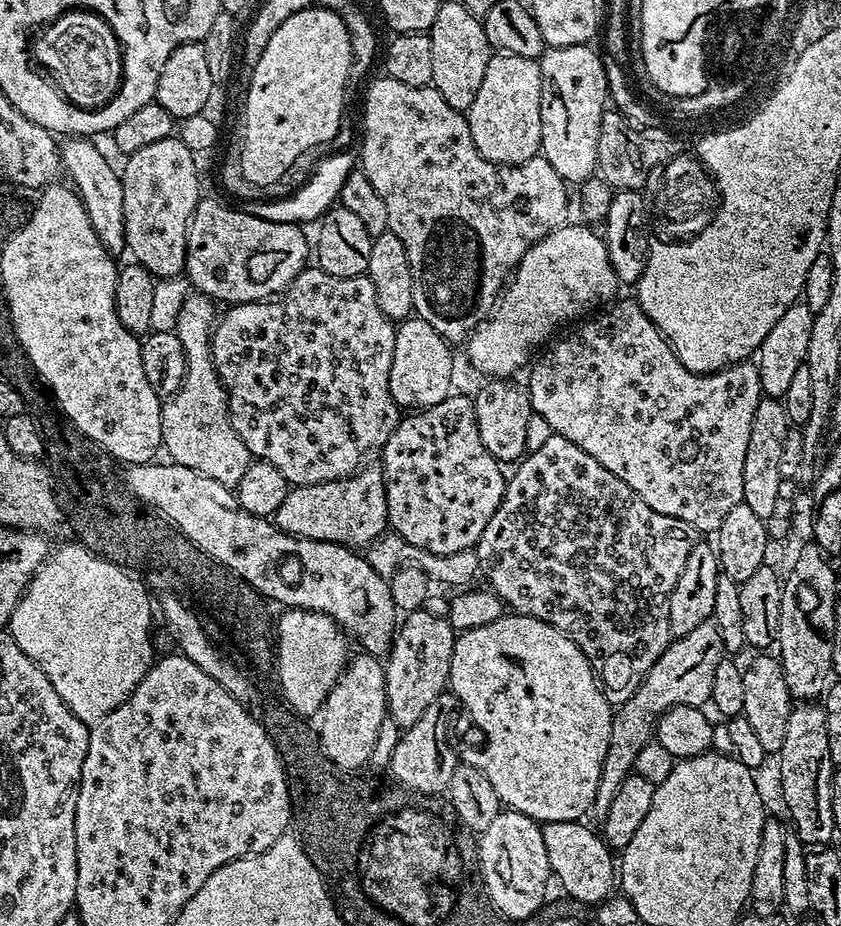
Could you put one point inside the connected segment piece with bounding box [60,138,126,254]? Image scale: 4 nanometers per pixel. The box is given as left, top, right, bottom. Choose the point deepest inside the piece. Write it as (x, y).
(97, 182)

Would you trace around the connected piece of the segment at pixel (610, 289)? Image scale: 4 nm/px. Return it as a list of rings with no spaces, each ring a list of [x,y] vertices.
[[[583,223],[571,224],[554,229],[520,259],[520,264],[512,273],[494,311],[471,336],[467,337],[468,360],[484,378],[511,377],[511,372],[518,371],[524,363],[527,365],[533,359],[532,351],[540,347],[543,349],[557,335],[555,332],[563,324],[587,317],[593,310],[599,309],[617,295],[615,292],[616,288],[618,289],[618,281],[608,257],[608,245],[597,233],[596,236],[592,233],[595,231],[591,227]]]

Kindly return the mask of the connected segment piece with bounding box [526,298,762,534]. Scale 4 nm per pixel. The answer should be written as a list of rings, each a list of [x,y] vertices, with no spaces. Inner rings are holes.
[[[635,299],[619,300],[609,303],[603,310],[597,311],[591,318],[585,319],[579,325],[579,327],[581,326],[580,332],[566,337],[565,340],[557,339],[543,353],[545,356],[540,361],[537,359],[531,365],[533,368],[532,373],[528,376],[526,391],[532,403],[533,413],[546,418],[546,422],[550,422],[555,435],[574,442],[574,446],[586,450],[586,454],[590,454],[590,458],[594,458],[602,466],[606,466],[606,470],[610,470],[610,474],[622,478],[622,482],[626,482],[626,486],[630,486],[630,490],[634,490],[634,494],[638,498],[642,498],[642,502],[646,502],[646,506],[650,506],[658,514],[678,518],[690,525],[697,533],[715,533],[722,526],[726,514],[744,499],[742,494],[742,466],[746,466],[746,446],[750,446],[750,430],[754,422],[754,414],[762,399],[760,369],[756,367],[755,363],[741,362],[732,364],[728,368],[722,368],[719,372],[701,374],[686,370],[686,366],[682,366],[682,362],[676,356],[676,351],[672,349],[667,338],[656,329],[652,319],[641,310]]]

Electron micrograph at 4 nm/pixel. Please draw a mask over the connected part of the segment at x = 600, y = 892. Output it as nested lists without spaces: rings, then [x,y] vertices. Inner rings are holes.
[[[581,821],[548,823],[542,826],[543,841],[546,845],[547,860],[550,862],[553,877],[558,878],[565,892],[574,900],[595,906],[613,895],[618,880],[616,860],[613,851],[605,843],[603,837],[584,825]]]

